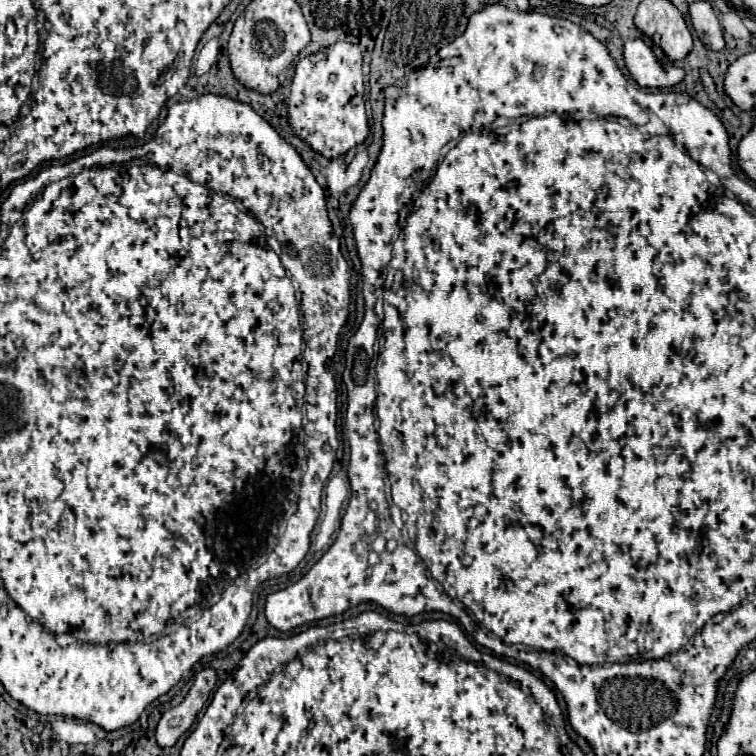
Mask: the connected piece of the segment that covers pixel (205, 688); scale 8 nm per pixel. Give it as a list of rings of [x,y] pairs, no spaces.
[[[208,667],[196,675],[196,681],[194,681],[190,693],[186,695],[186,699],[178,707],[172,707],[170,711],[166,711],[162,715],[162,719],[156,727],[156,743],[158,745],[172,747],[178,741],[178,737],[192,727],[194,717],[206,703],[208,693],[216,685],[216,679],[218,679],[216,669],[212,669],[212,667]]]

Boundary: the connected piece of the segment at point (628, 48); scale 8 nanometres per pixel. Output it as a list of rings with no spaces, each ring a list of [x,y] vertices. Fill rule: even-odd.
[[[642,39],[624,43],[624,63],[640,87],[672,87],[684,79],[684,69],[662,63]]]

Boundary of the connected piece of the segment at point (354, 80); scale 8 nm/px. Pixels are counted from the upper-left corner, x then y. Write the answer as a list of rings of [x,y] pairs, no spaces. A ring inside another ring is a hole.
[[[336,43],[298,61],[288,99],[288,121],[294,133],[326,159],[344,155],[369,135],[364,109],[362,53],[352,43]]]

